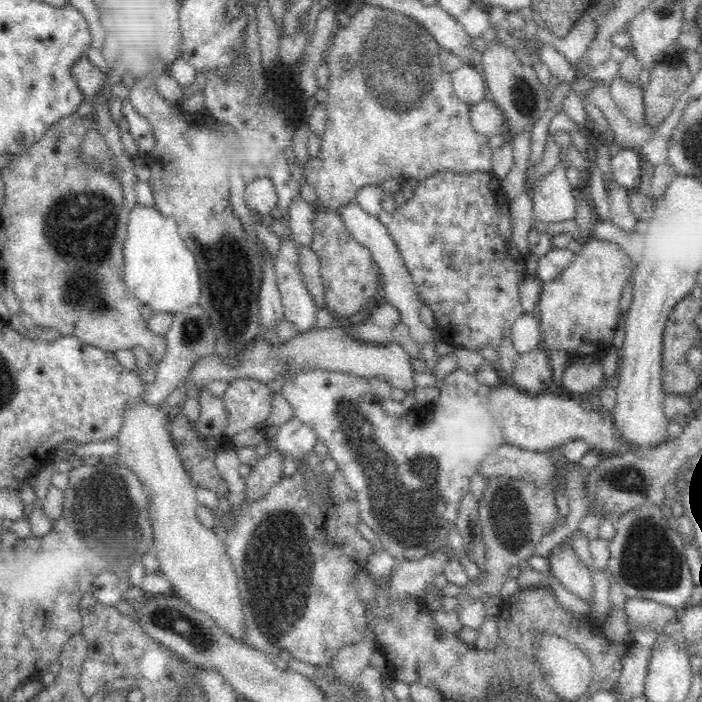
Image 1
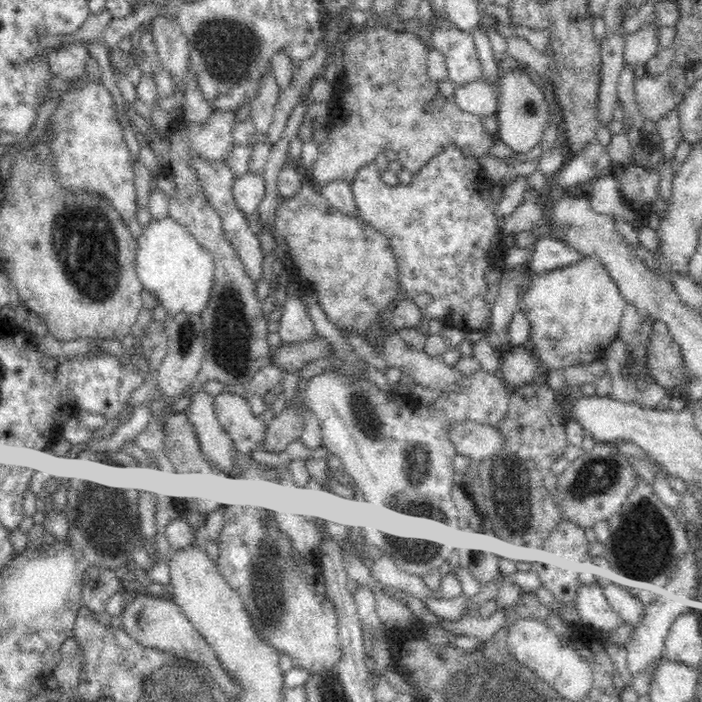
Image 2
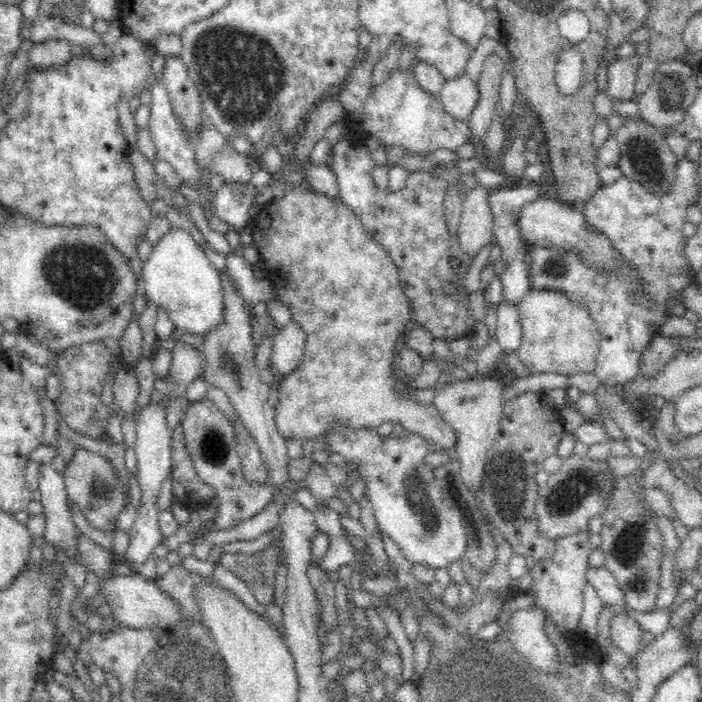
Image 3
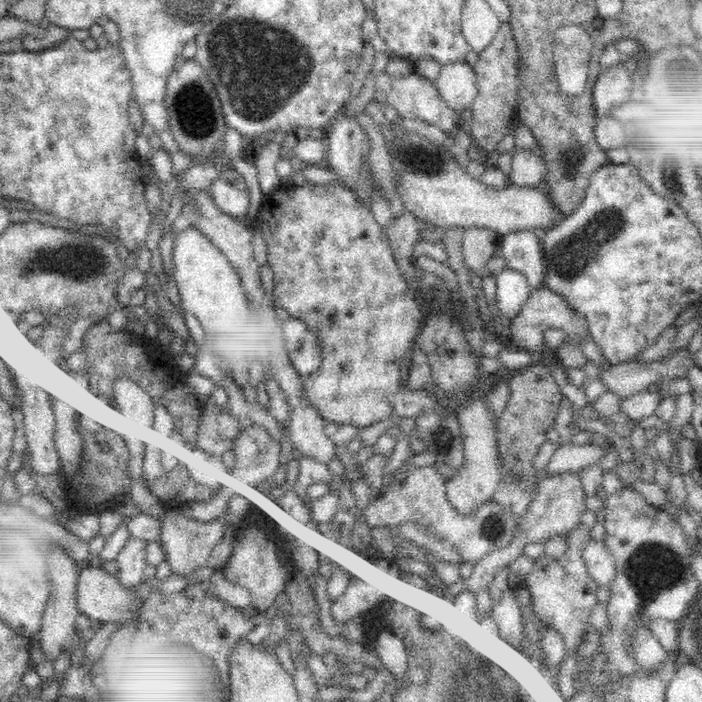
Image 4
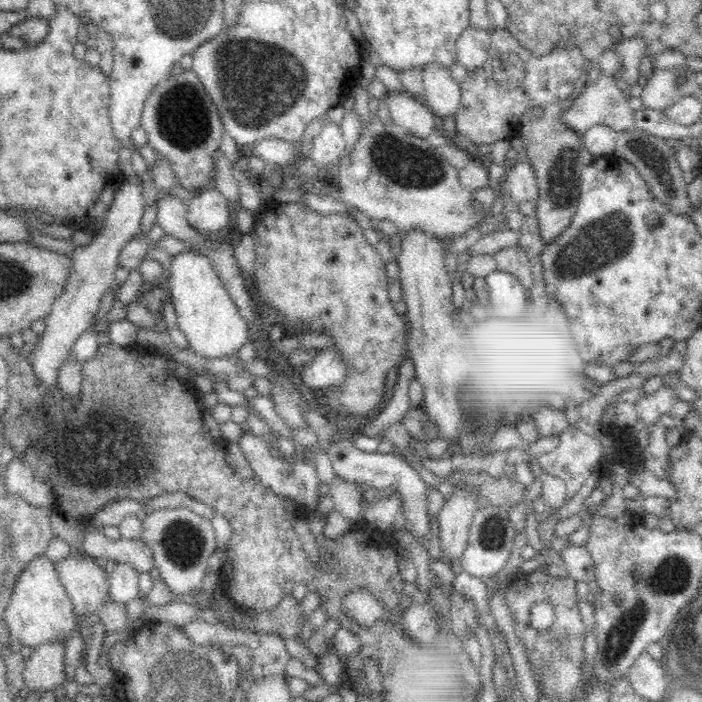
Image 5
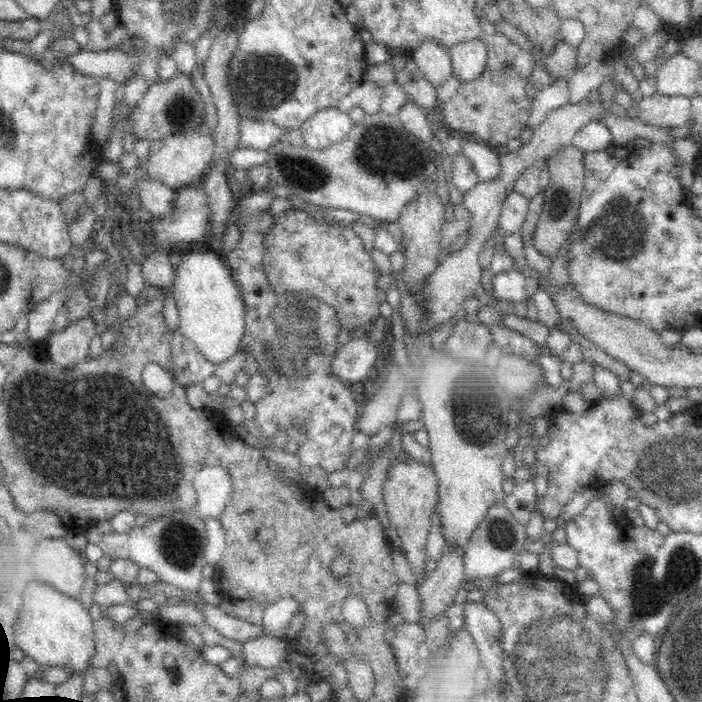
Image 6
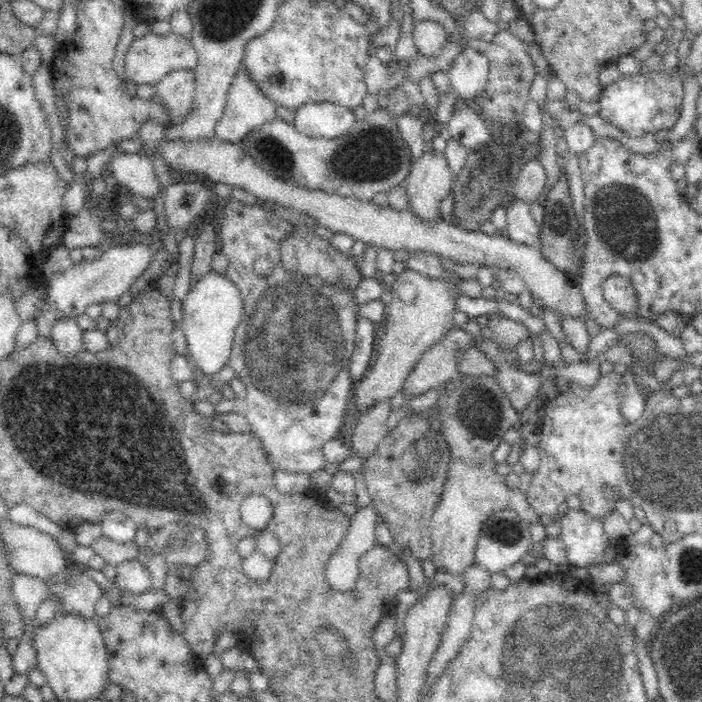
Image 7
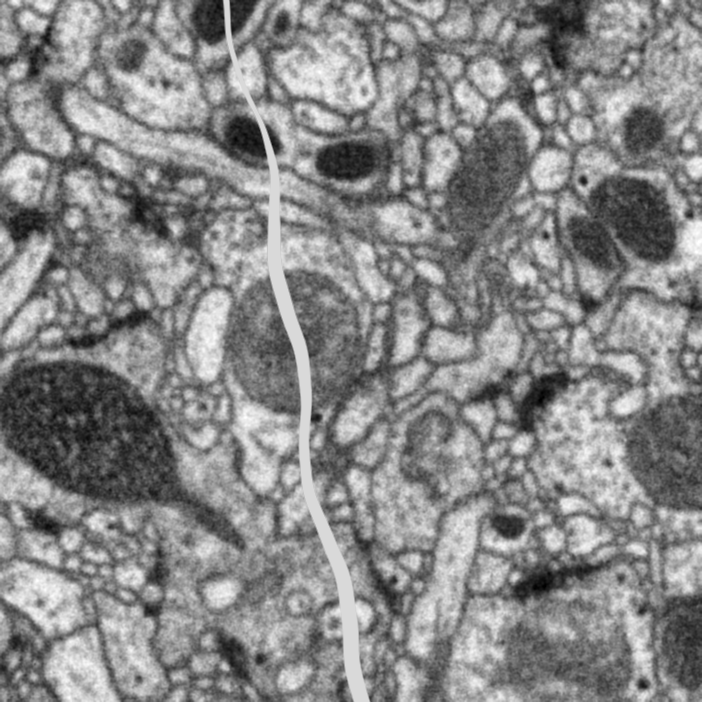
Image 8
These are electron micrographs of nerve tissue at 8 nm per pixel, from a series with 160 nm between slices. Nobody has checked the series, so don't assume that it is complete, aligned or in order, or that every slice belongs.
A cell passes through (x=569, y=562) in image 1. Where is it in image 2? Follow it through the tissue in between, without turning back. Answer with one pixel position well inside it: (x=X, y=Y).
(x=595, y=611)

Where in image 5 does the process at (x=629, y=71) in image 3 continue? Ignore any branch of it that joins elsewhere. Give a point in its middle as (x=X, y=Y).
(x=603, y=104)

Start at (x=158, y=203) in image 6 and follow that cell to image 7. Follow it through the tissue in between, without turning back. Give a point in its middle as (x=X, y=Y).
(x=135, y=173)

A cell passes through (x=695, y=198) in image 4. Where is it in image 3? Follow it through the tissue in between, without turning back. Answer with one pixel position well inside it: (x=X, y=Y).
(x=645, y=157)

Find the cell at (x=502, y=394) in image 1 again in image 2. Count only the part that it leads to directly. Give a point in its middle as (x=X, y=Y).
(x=671, y=438)

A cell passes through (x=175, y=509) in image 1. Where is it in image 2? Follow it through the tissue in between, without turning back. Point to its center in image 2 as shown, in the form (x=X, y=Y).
(x=211, y=604)

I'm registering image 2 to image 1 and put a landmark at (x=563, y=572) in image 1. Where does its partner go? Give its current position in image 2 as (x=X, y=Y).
(x=562, y=576)

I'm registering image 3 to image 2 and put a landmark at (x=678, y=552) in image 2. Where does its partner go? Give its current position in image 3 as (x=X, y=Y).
(x=678, y=554)

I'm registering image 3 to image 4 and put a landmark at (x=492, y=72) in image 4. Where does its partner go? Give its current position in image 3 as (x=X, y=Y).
(x=484, y=83)

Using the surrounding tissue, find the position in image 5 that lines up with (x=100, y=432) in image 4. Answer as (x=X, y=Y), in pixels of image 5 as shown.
(x=104, y=426)

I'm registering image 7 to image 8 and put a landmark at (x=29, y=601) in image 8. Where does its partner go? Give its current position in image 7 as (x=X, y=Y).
(x=40, y=599)

